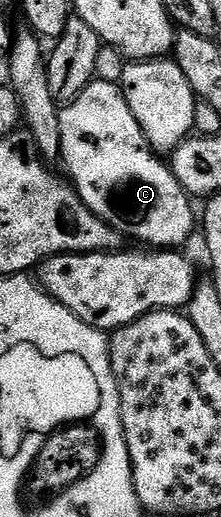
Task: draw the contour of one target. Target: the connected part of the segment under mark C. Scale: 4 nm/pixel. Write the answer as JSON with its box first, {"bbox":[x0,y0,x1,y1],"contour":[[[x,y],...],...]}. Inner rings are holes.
{"bbox":[59,80,197,248],"contour":[[[93,80],[87,87],[82,90],[73,101],[66,103],[60,109],[59,119],[61,120],[61,162],[67,165],[66,177],[72,186],[75,187],[77,193],[81,196],[81,200],[88,206],[91,211],[97,215],[105,224],[112,226],[120,236],[124,239],[136,238],[139,242],[144,242],[147,248],[183,248],[187,241],[191,238],[191,233],[197,230],[197,210],[191,207],[192,199],[189,197],[183,185],[175,179],[175,173],[170,165],[160,155],[152,150],[150,144],[145,140],[145,136],[141,132],[141,124],[137,124],[137,120],[133,120],[133,112],[129,112],[129,104],[125,100],[122,89],[114,82],[100,82]]]}

